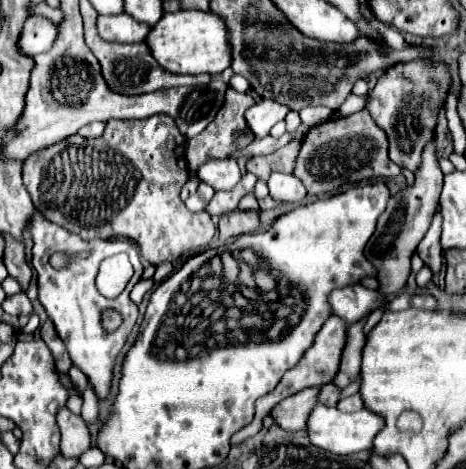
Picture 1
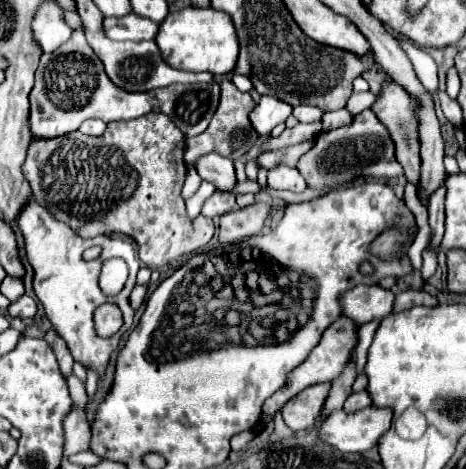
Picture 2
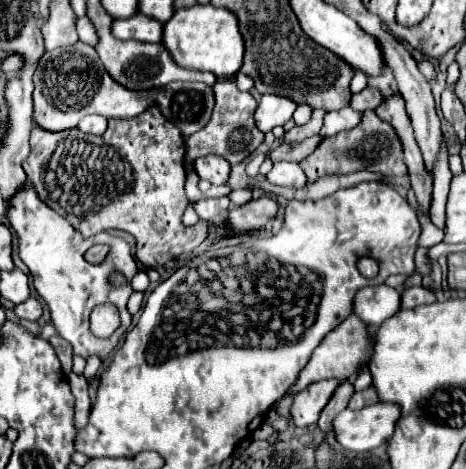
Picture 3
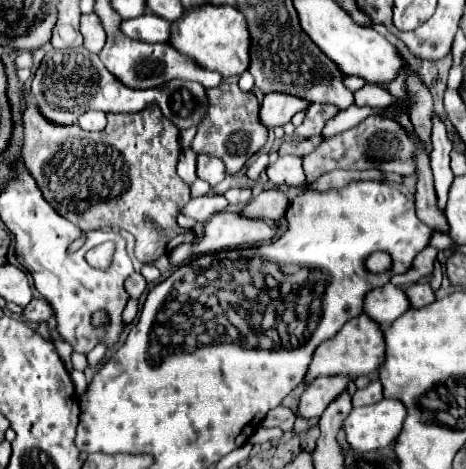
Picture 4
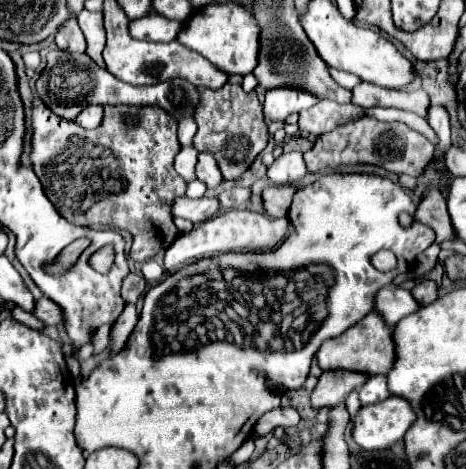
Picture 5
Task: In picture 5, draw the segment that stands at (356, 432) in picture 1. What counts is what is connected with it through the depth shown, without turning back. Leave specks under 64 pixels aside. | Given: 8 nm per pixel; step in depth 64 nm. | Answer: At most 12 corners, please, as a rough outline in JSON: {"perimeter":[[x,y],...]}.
{"perimeter":[[390,396],[364,406],[352,436],[364,450],[382,450],[416,422],[408,400]]}

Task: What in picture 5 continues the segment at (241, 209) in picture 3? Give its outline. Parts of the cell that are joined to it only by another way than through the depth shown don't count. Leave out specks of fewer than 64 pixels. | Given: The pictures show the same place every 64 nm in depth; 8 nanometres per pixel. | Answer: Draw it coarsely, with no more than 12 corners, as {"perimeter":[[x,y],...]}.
{"perimeter":[[268,186],[264,208],[272,218],[288,214],[296,186]]}

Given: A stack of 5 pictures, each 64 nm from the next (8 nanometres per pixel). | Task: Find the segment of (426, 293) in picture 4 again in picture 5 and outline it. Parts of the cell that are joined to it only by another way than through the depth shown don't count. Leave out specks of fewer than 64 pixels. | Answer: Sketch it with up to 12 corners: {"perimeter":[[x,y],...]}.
{"perimeter":[[418,280],[412,288],[420,306],[438,298],[434,280]]}

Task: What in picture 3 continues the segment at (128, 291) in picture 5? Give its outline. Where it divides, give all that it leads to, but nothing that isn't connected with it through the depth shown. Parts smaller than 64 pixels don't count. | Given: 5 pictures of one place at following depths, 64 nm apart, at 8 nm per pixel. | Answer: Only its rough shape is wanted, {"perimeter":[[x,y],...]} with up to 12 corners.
{"perimeter":[[144,270],[134,274],[130,284],[134,292],[144,292],[150,280]]}

